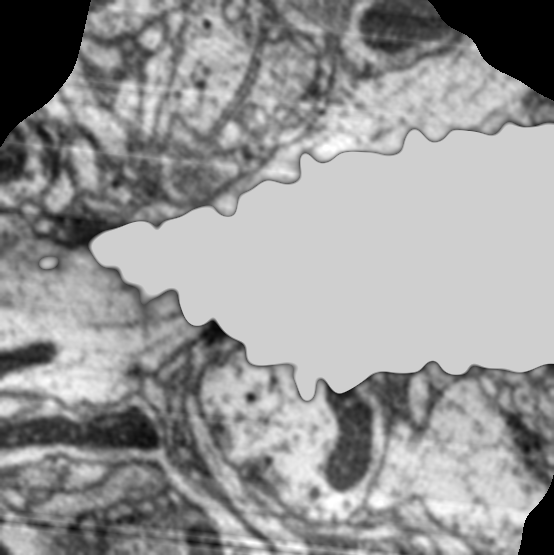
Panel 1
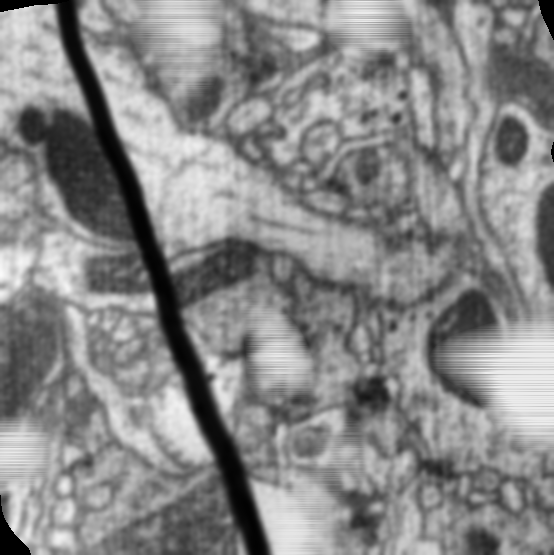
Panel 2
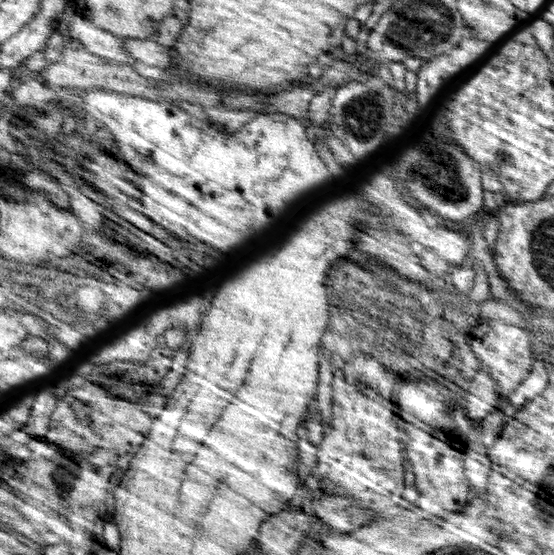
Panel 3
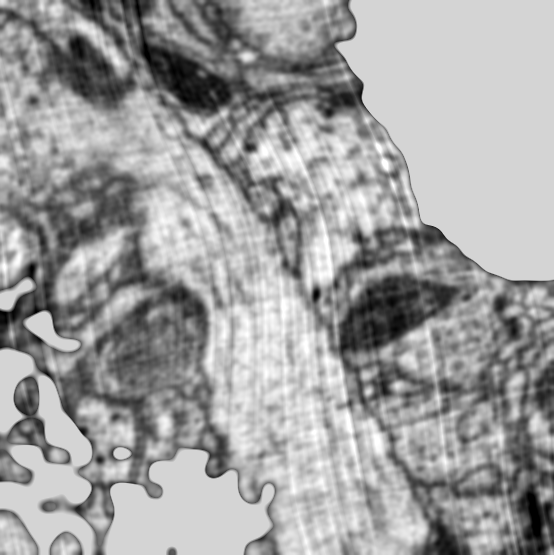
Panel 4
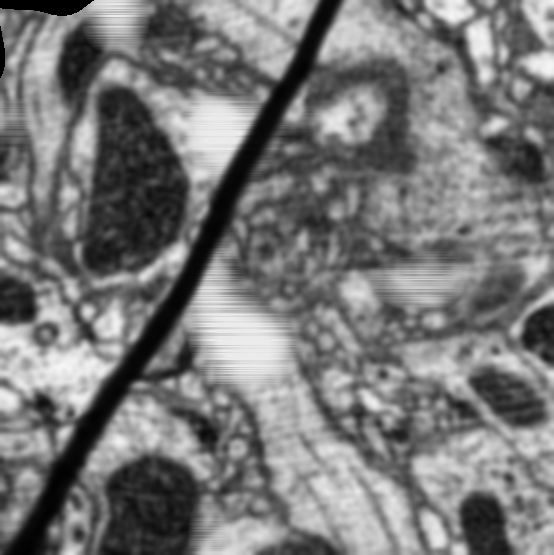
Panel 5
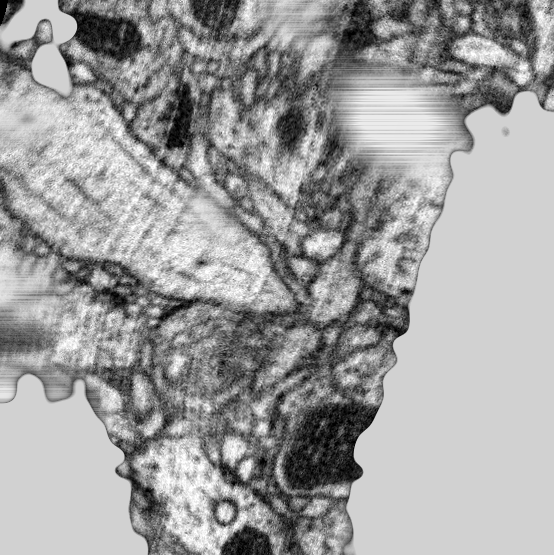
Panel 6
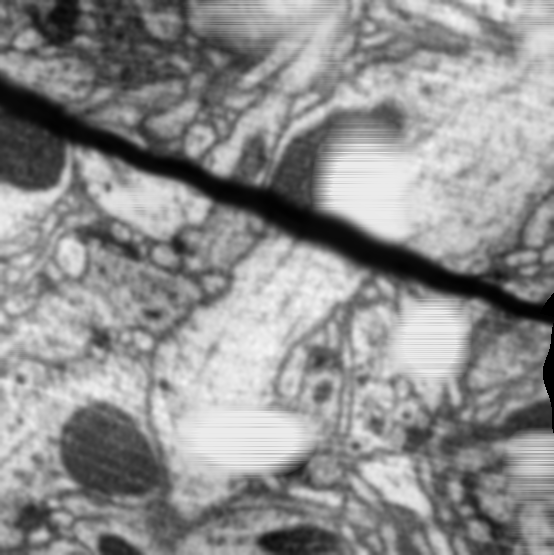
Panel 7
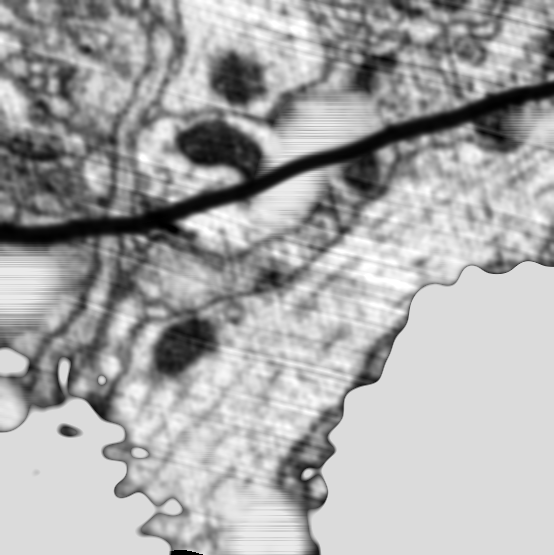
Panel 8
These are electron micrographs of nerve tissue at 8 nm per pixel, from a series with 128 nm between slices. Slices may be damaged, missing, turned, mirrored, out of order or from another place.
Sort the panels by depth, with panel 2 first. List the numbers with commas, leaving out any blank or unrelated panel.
2, 7, 8, 1, 4, 3, 6, 5

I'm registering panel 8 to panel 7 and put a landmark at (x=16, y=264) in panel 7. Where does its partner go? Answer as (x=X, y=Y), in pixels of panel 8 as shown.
(x=347, y=62)

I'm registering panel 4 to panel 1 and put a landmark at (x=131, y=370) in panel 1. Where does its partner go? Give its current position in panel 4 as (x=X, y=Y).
(x=181, y=126)

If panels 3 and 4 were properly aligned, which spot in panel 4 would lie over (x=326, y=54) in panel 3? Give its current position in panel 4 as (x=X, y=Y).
(x=224, y=40)

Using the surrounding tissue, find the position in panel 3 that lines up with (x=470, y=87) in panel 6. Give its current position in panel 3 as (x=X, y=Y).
(x=90, y=157)

